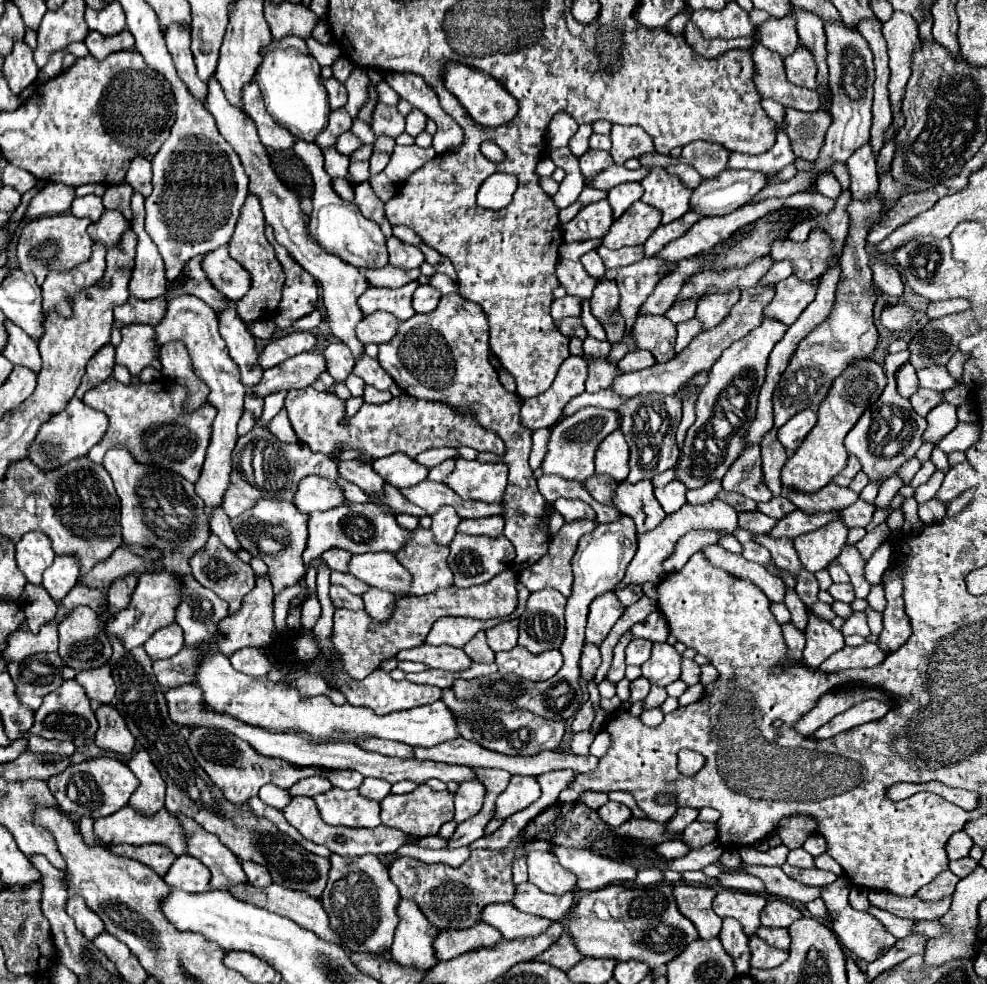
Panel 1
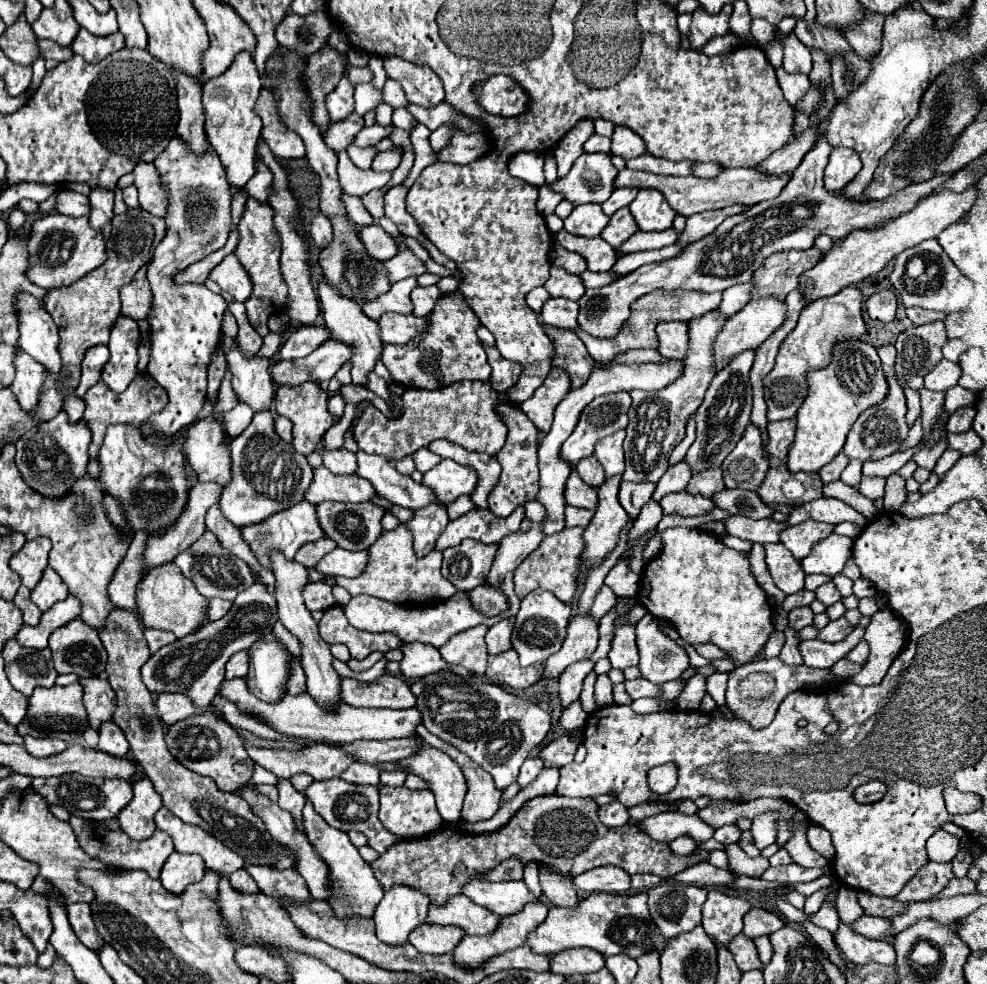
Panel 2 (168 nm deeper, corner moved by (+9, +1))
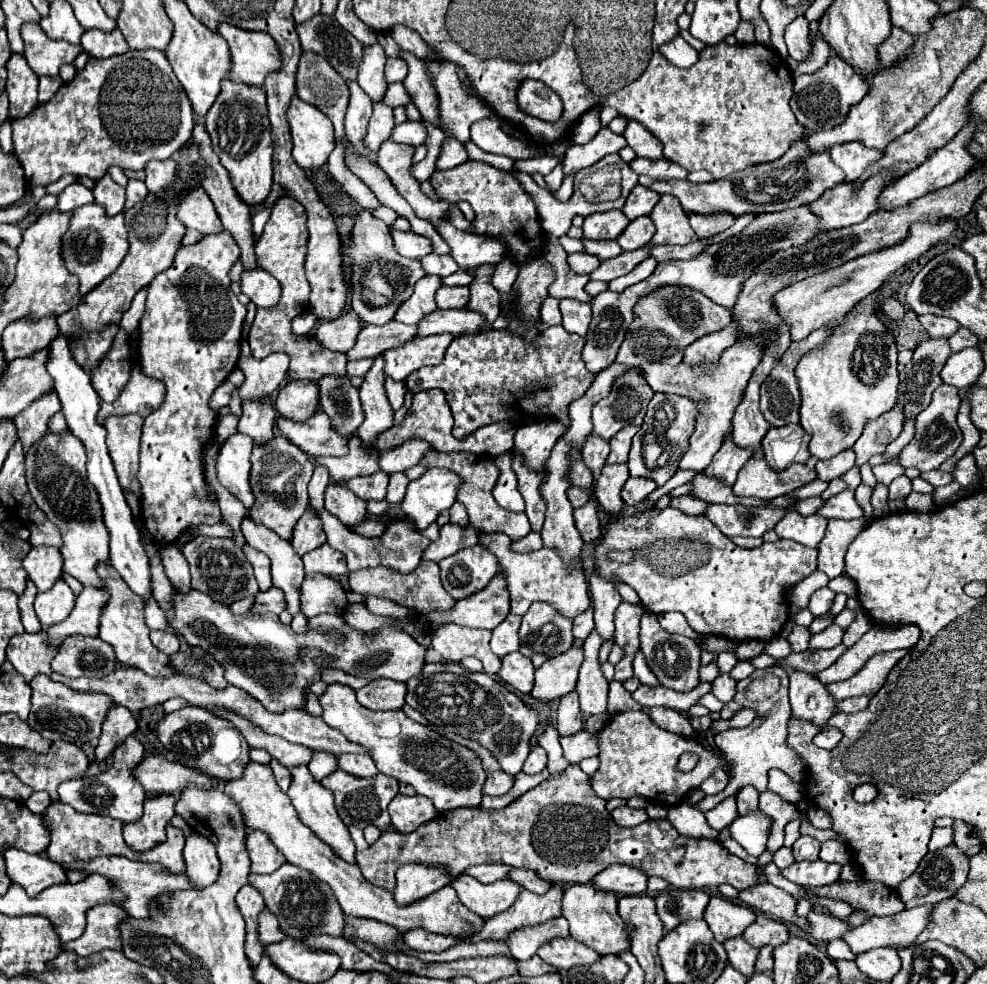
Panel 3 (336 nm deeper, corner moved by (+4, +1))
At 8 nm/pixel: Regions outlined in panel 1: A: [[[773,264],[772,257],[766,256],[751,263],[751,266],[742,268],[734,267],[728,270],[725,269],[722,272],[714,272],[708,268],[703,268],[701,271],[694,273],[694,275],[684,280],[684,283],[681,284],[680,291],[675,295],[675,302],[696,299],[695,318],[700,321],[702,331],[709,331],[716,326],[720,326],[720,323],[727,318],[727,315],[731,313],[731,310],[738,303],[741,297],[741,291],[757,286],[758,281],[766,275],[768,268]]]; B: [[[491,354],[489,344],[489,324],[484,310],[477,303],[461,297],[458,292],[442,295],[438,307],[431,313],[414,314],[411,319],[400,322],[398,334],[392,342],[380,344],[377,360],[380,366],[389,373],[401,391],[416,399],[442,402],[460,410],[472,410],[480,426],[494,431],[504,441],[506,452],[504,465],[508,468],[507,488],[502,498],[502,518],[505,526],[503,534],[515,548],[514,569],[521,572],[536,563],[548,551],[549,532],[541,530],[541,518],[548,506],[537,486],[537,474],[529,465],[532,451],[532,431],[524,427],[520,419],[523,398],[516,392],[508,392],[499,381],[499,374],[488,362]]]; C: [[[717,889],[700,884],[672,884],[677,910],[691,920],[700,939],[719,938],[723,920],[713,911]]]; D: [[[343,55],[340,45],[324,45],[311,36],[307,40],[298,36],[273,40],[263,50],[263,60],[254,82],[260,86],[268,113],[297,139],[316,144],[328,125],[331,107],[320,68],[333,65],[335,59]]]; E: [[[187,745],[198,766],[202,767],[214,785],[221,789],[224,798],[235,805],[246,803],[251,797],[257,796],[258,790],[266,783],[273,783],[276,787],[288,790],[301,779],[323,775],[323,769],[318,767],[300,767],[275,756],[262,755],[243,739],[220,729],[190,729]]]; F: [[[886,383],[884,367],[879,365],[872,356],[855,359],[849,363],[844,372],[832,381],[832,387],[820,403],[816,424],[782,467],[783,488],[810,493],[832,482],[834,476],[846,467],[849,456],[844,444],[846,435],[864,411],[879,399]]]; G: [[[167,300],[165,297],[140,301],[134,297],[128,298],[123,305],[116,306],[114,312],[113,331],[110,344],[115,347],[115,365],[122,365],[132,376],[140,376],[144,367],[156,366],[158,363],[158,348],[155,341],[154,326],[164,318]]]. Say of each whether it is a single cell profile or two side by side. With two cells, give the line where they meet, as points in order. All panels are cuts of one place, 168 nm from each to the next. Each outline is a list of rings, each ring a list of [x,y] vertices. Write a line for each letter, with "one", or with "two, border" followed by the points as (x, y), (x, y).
A: two, border (740, 292), (736, 289), (732, 289), (728, 293), (711, 292), (697, 302)
B: one
C: one
D: two, border (306, 40), (308, 51), (321, 66)
E: one
F: one
G: two, border (153, 326), (142, 323), (126, 324), (119, 330), (120, 340), (115, 348)

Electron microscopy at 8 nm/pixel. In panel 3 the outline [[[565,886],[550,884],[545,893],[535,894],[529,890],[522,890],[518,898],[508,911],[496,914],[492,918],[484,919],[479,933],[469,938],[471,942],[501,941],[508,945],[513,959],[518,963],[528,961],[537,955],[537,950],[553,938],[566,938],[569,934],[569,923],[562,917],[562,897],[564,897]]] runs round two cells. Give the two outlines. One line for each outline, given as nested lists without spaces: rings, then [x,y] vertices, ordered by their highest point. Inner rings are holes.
[[[550,884],[545,893],[535,894],[522,890],[508,911],[484,919],[479,933],[469,938],[471,942],[501,941],[505,943],[508,934],[525,926],[544,924],[548,920],[562,916],[562,897],[565,886]]]
[[[562,916],[548,920],[544,924],[525,926],[508,934],[505,945],[508,945],[513,959],[518,963],[528,961],[537,955],[537,950],[553,938],[566,938],[569,934],[569,923]]]

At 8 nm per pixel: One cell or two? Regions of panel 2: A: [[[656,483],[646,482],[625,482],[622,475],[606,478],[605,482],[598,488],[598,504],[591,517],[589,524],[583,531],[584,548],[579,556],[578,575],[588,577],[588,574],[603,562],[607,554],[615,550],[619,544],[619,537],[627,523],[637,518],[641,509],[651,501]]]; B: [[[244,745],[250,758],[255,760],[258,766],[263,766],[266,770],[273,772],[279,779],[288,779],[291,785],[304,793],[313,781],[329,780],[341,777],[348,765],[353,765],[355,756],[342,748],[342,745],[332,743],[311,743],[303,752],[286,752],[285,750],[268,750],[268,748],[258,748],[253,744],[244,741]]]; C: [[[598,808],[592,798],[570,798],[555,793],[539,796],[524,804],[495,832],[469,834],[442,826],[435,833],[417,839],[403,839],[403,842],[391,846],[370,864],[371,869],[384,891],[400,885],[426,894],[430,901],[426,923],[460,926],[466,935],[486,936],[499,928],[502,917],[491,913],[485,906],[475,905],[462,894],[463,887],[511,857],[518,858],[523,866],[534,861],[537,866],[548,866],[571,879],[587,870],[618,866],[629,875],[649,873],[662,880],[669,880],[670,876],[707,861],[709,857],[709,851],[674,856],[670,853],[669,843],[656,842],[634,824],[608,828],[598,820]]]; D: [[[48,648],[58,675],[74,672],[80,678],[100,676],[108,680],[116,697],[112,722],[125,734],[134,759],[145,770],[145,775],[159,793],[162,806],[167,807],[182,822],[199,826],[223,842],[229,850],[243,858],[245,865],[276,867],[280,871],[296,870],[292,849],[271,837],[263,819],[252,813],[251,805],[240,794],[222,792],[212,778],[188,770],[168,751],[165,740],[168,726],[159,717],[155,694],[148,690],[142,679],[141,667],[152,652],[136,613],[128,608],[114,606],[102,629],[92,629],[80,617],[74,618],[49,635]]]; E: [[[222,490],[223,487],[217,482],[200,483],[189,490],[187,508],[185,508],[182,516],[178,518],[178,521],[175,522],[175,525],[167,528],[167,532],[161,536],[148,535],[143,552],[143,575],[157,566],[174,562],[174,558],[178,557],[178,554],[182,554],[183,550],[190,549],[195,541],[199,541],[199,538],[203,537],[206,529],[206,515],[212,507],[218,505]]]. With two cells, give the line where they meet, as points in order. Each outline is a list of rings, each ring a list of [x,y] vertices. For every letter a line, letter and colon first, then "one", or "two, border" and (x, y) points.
A: two, border (621, 480), (617, 491), (618, 503), (631, 519)
B: two, border (287, 778), (299, 772), (304, 772), (314, 780)
C: two, border (461, 893), (453, 895), (442, 905), (436, 903), (430, 905)
D: two, border (98, 629), (98, 637), (107, 654), (104, 667), (105, 677)
E: one

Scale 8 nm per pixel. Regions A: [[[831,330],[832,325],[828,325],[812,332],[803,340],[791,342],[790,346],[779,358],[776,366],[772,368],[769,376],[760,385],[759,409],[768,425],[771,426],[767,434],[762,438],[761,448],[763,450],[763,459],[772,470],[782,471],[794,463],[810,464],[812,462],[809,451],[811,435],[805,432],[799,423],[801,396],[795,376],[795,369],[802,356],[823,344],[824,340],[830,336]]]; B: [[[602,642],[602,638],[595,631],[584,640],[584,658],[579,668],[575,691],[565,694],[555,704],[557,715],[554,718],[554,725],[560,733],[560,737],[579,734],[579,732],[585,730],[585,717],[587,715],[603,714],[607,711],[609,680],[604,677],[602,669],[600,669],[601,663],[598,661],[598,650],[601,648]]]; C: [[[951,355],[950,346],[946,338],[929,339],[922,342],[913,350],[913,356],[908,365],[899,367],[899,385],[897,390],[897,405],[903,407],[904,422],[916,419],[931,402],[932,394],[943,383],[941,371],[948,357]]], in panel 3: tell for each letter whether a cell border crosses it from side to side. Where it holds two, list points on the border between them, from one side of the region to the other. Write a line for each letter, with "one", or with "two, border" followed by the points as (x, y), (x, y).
A: two, border (798, 423), (791, 422), (786, 425), (771, 427)
B: two, border (575, 690), (579, 709), (585, 716)
C: one

